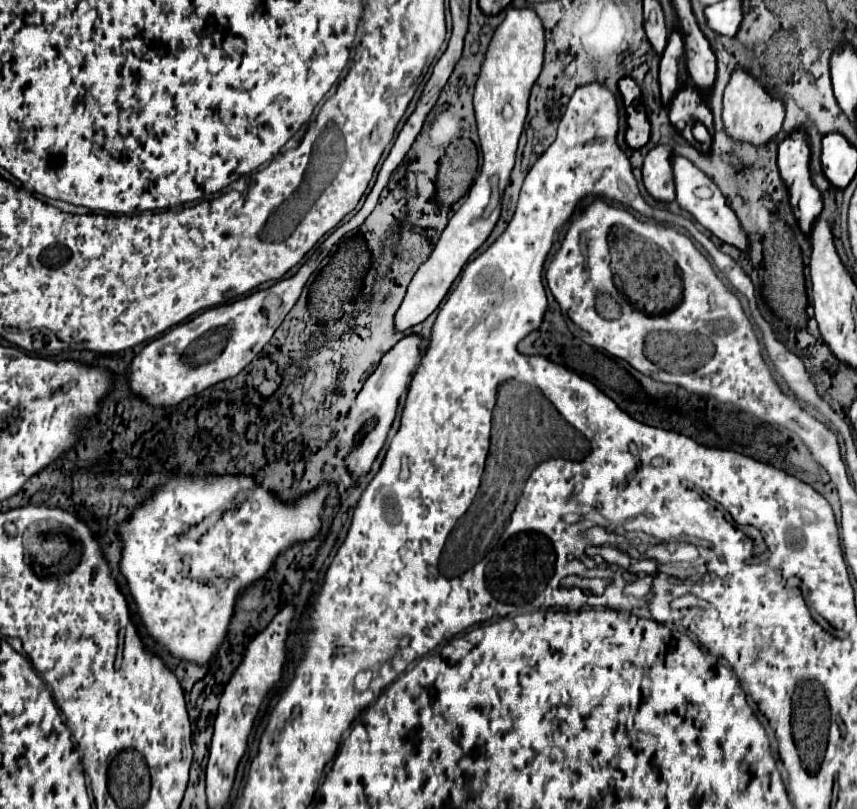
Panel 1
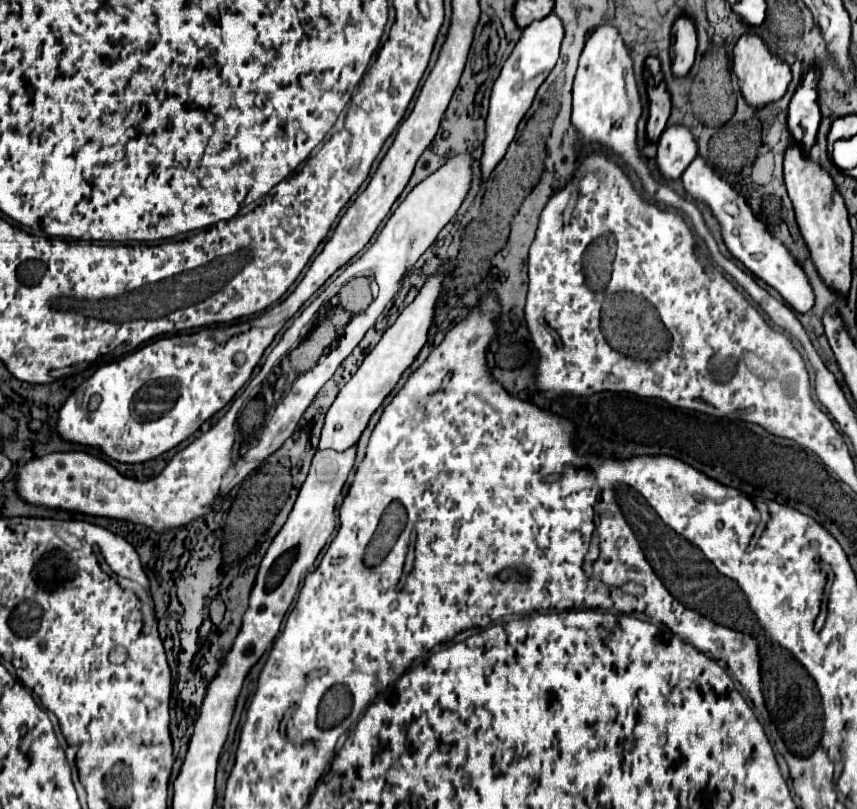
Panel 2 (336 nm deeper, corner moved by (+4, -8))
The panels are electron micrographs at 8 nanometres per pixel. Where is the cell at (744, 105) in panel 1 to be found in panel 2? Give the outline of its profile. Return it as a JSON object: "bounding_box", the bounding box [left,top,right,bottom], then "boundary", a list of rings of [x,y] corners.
{"bounding_box":[732,33,790,107],"boundary":[[[746,33],[738,39],[738,43],[734,45],[734,61],[732,61],[734,73],[738,77],[738,85],[742,89],[744,99],[752,105],[752,107],[764,107],[768,103],[778,101],[790,83],[790,67],[784,59],[780,59],[778,55],[774,55],[768,45],[754,33]]]}

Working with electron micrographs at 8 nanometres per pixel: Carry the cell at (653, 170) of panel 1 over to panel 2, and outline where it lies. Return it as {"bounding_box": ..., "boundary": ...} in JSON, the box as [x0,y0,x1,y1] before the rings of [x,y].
{"bounding_box":[658,125,698,179],"boundary":[[[670,125],[658,141],[658,169],[666,179],[678,179],[698,155],[698,145],[684,125]]]}

